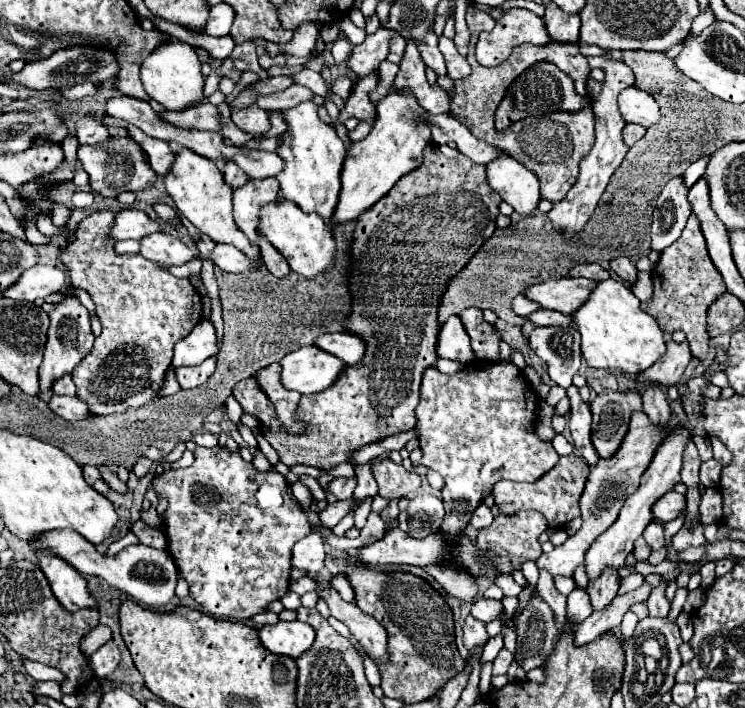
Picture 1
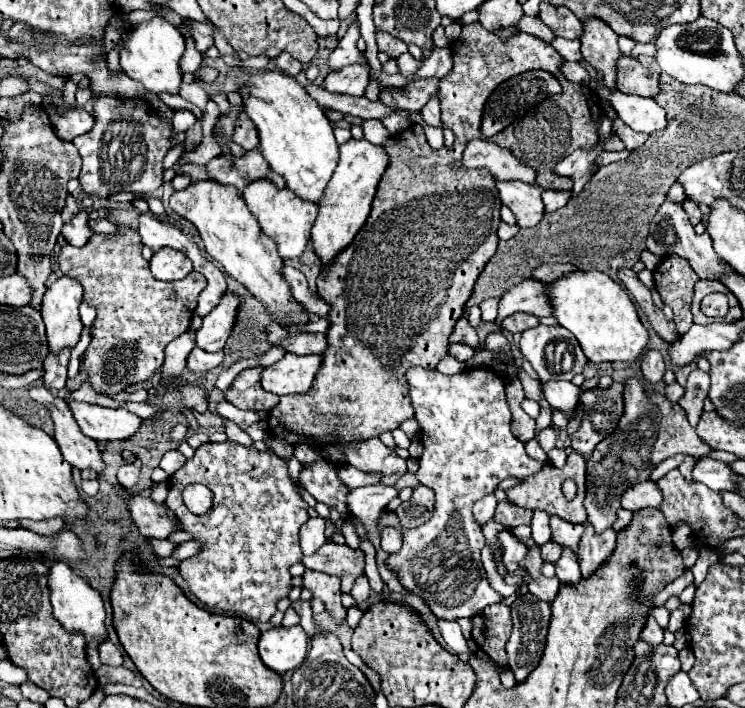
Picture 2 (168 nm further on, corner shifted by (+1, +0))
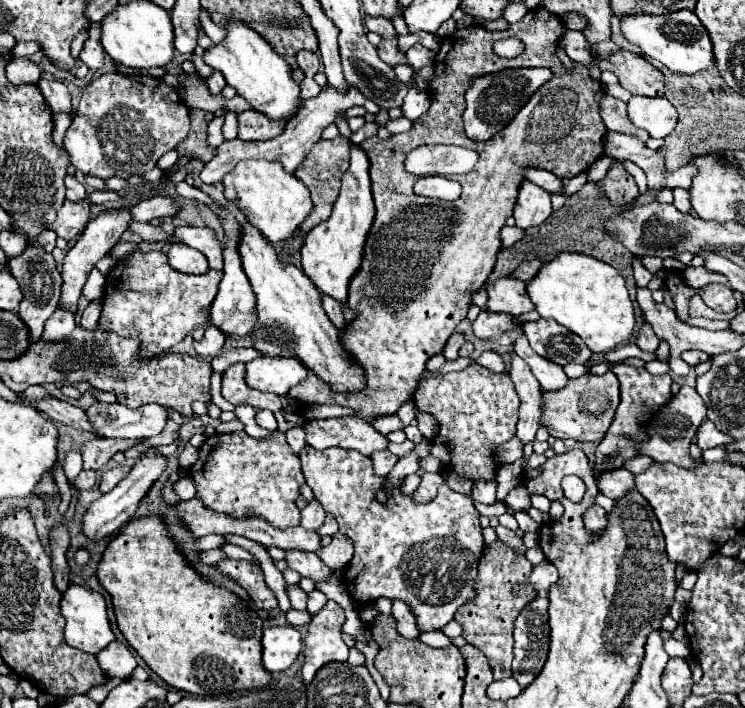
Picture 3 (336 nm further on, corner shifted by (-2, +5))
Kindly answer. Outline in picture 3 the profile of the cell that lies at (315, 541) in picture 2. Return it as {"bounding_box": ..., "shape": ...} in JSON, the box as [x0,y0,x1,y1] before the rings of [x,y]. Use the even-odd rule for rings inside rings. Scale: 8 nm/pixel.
{"bounding_box":[301,500,325,530],"shape":[[[311,500],[307,502],[307,506],[301,510],[301,526],[307,530],[319,530],[319,526],[325,520],[325,510],[319,504],[319,500]]]}

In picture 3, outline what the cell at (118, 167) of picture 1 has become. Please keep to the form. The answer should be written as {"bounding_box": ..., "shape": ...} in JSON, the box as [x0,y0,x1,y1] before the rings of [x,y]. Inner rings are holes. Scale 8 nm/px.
{"bounding_box":[63,72,189,178],"shape":[[[107,72],[97,76],[89,86],[83,90],[79,108],[73,116],[71,126],[67,128],[63,148],[71,156],[71,164],[81,170],[83,174],[99,176],[99,178],[109,178],[109,176],[119,176],[127,178],[131,174],[145,174],[151,168],[155,168],[157,160],[175,148],[185,136],[189,134],[189,108],[185,102],[179,98],[179,92],[171,86],[167,86],[161,78],[145,76],[145,74],[135,74],[135,76],[125,76],[119,72]]]}

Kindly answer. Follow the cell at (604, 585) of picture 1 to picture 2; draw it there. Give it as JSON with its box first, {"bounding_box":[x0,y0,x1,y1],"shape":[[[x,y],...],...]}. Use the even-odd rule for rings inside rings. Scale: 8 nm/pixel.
{"bounding_box":[578,523,616,577],"shape":[[[586,523],[586,531],[578,545],[582,575],[590,577],[592,573],[596,573],[596,569],[600,569],[600,565],[604,565],[604,561],[608,561],[608,557],[612,557],[614,549],[616,549],[616,531],[614,529],[608,529],[604,533],[596,535],[592,531],[592,527]]]}

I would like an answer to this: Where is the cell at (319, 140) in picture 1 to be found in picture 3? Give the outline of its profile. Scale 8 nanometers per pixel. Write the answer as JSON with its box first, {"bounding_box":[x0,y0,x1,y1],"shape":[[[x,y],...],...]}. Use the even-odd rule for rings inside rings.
{"bounding_box":[205,18,301,120],"shape":[[[229,18],[223,28],[227,30],[227,34],[219,44],[213,44],[209,50],[205,50],[205,64],[221,70],[227,84],[233,86],[237,94],[243,96],[257,112],[263,112],[273,120],[295,116],[301,106],[301,98],[299,84],[293,82],[291,66],[287,64],[287,60],[281,58],[269,42],[265,42],[257,32],[253,32],[253,28],[249,28],[241,20]]]}

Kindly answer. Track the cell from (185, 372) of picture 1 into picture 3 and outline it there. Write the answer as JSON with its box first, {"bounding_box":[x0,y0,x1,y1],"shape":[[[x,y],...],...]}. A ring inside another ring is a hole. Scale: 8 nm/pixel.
{"bounding_box":[193,326,225,358],"shape":[[[207,326],[203,340],[193,342],[193,348],[197,350],[199,356],[213,358],[213,356],[217,356],[221,352],[223,344],[225,344],[225,334],[219,332],[219,328],[215,328],[215,326]]]}

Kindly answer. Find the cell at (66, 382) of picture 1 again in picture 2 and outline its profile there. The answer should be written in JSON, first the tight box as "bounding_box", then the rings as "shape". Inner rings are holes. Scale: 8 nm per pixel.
{"bounding_box":[44,349,70,389],"shape":[[[64,349],[60,355],[48,353],[44,361],[44,387],[48,389],[64,389],[66,387],[66,371],[68,371],[68,359],[70,359],[70,349]]]}

